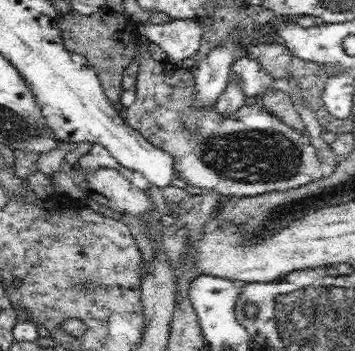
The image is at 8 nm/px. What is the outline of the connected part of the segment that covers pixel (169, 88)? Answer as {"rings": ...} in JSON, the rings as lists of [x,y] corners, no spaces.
{"rings":[[[138,37],[137,55],[142,54],[143,63],[137,72],[135,101],[125,109],[123,114],[130,126],[141,133],[149,143],[173,157],[173,170],[176,176],[186,184],[202,189],[207,188],[223,199],[230,199],[298,189],[323,178],[322,162],[319,160],[318,150],[309,140],[309,133],[301,133],[289,127],[260,104],[243,104],[230,117],[221,116],[215,105],[197,106],[195,69],[185,68],[178,63],[154,60],[147,52],[148,43],[145,37]]]}

